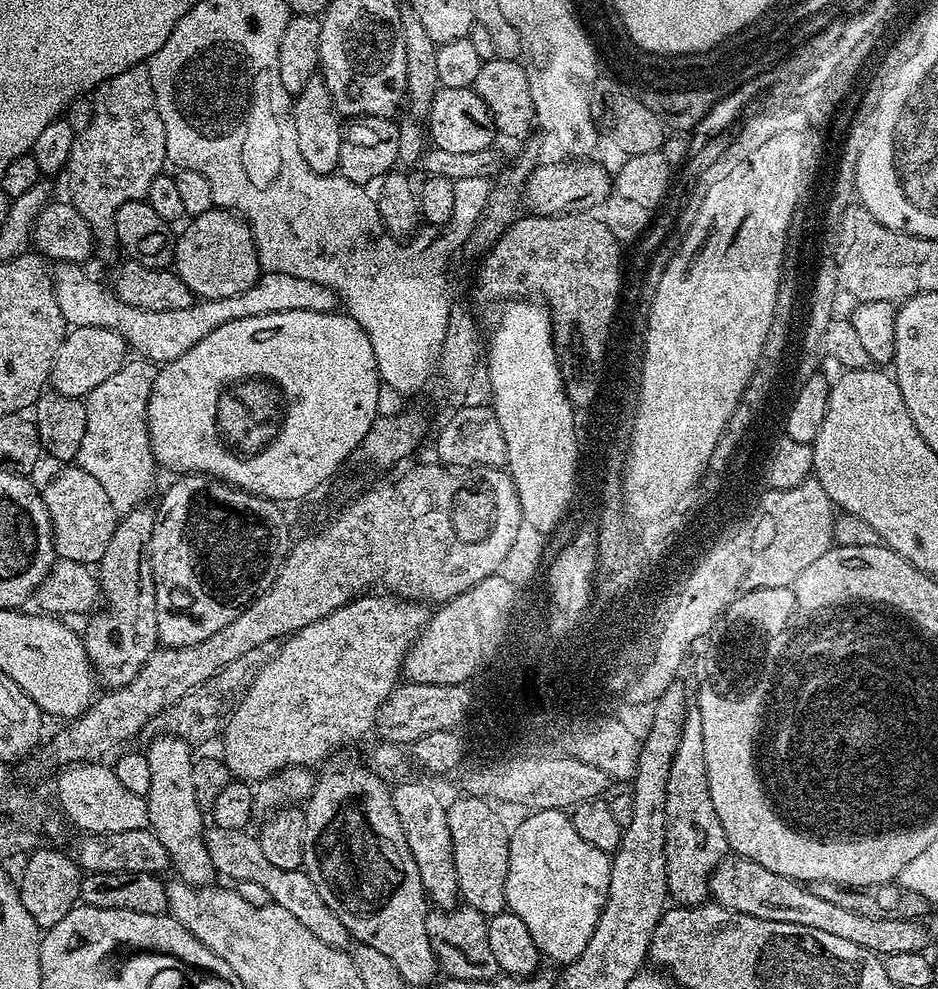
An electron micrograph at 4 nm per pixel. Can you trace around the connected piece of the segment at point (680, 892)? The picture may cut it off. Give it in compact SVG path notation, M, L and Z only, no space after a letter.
M689 711L684 723L684 733L678 742L670 776L666 782L666 862L668 863L668 894L677 905L695 906L709 899L709 880L716 864L729 855L728 839L714 814L714 802L710 802L710 786L706 778L706 754L702 748L702 718L699 711Z

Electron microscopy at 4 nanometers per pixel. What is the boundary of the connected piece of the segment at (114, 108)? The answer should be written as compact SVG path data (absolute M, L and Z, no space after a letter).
M147 63L130 66L130 70L122 70L122 74L114 74L114 78L103 80L94 89L92 101L92 117L86 130L76 133L74 150L70 150L70 158L66 169L68 176L68 192L70 202L86 218L92 227L95 243L104 248L117 247L114 218L118 214L118 206L126 206L126 202L145 199L150 190L150 182L158 178L166 168L166 130L162 126L162 118L158 114L158 106L154 98L154 86L150 82Z

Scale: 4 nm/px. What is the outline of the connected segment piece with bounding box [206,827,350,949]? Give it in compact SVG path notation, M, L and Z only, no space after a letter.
M213 827L207 833L208 850L212 853L212 863L216 865L217 873L232 876L231 881L248 881L260 883L270 894L273 903L276 903L284 910L293 914L302 925L319 941L326 942L332 948L343 949L350 942L350 933L342 926L338 916L330 910L330 906L322 901L322 896L318 894L317 887L307 873L300 868L294 870L284 870L282 866L274 866L266 854L262 854L259 835L242 828L217 828Z

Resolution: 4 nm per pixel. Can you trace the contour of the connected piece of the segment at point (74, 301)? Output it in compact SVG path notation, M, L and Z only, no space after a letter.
M79 264L55 265L52 272L52 292L56 295L58 310L62 310L65 325L72 328L98 326L113 328L128 344L137 357L163 366L182 358L190 346L198 346L206 334L242 318L254 318L262 314L282 314L286 310L314 310L315 312L335 312L338 308L336 292L330 286L309 282L306 278L294 278L294 274L264 272L250 290L242 290L240 296L197 299L183 310L142 310L119 300L113 291L103 288L92 276L84 273Z

